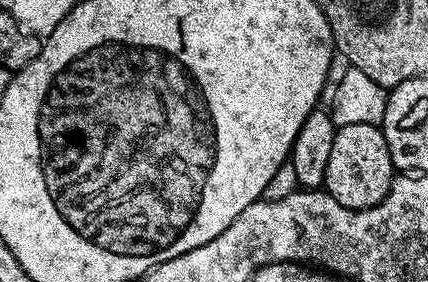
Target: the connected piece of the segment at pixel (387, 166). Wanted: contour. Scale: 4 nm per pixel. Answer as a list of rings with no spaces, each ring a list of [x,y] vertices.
[[[344,125],[338,128],[336,142],[332,142],[332,154],[328,158],[328,170],[324,191],[340,206],[349,208],[371,208],[386,197],[396,169],[388,142],[379,125]]]

